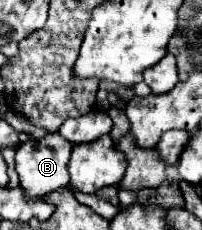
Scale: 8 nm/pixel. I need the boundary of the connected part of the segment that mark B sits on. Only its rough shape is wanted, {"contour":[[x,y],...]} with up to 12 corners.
{"contour":[[60,133],[16,151],[20,187],[34,199],[68,185],[74,143]]}

